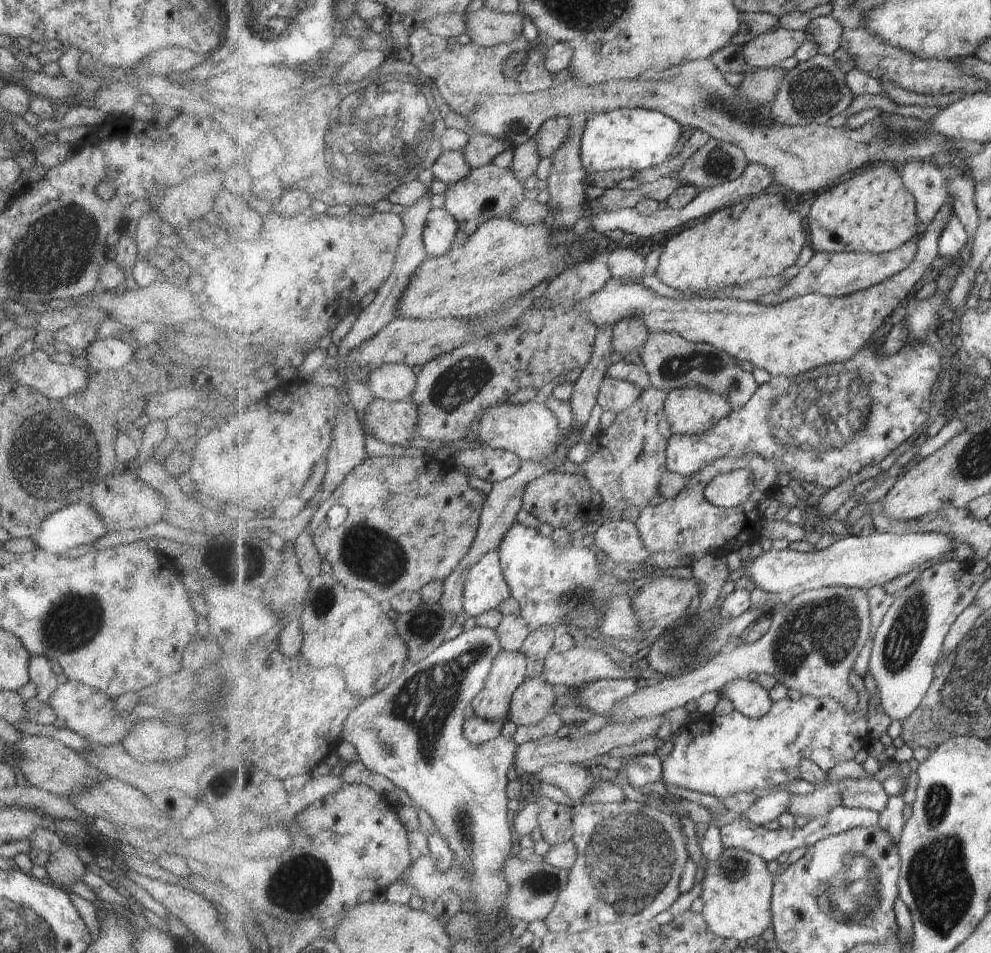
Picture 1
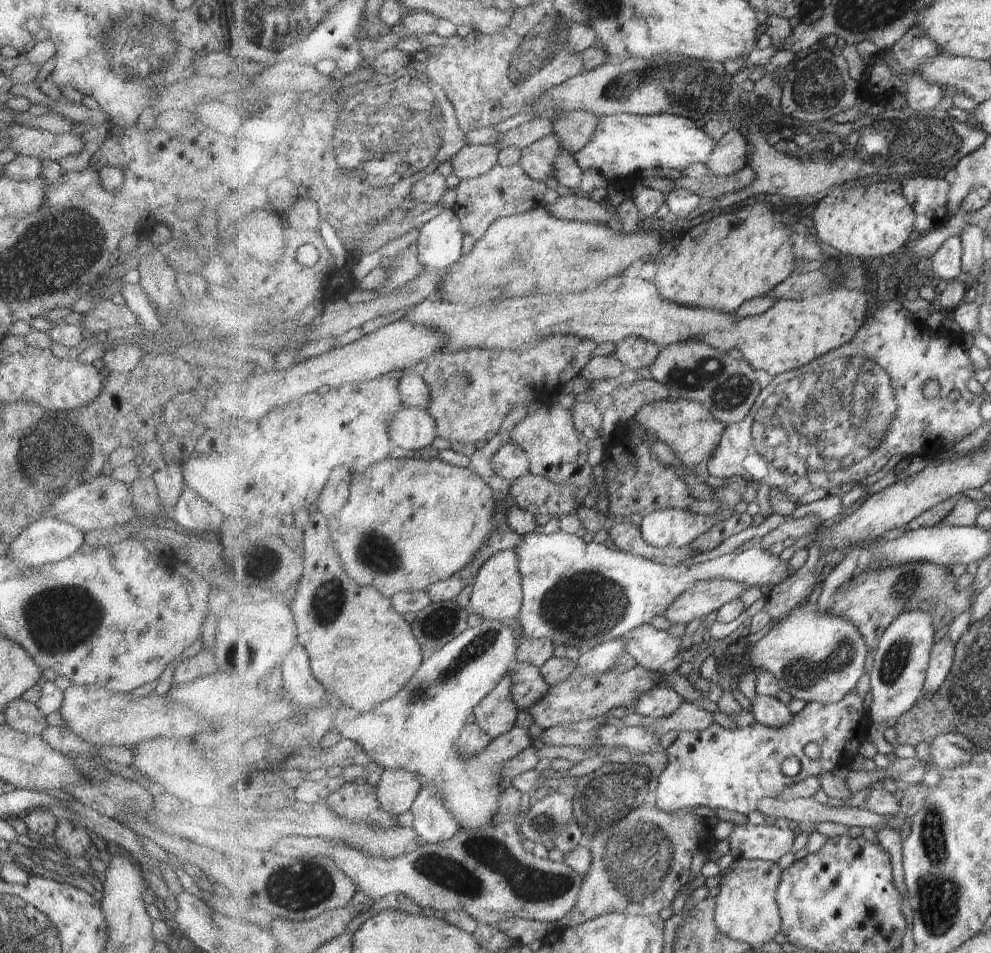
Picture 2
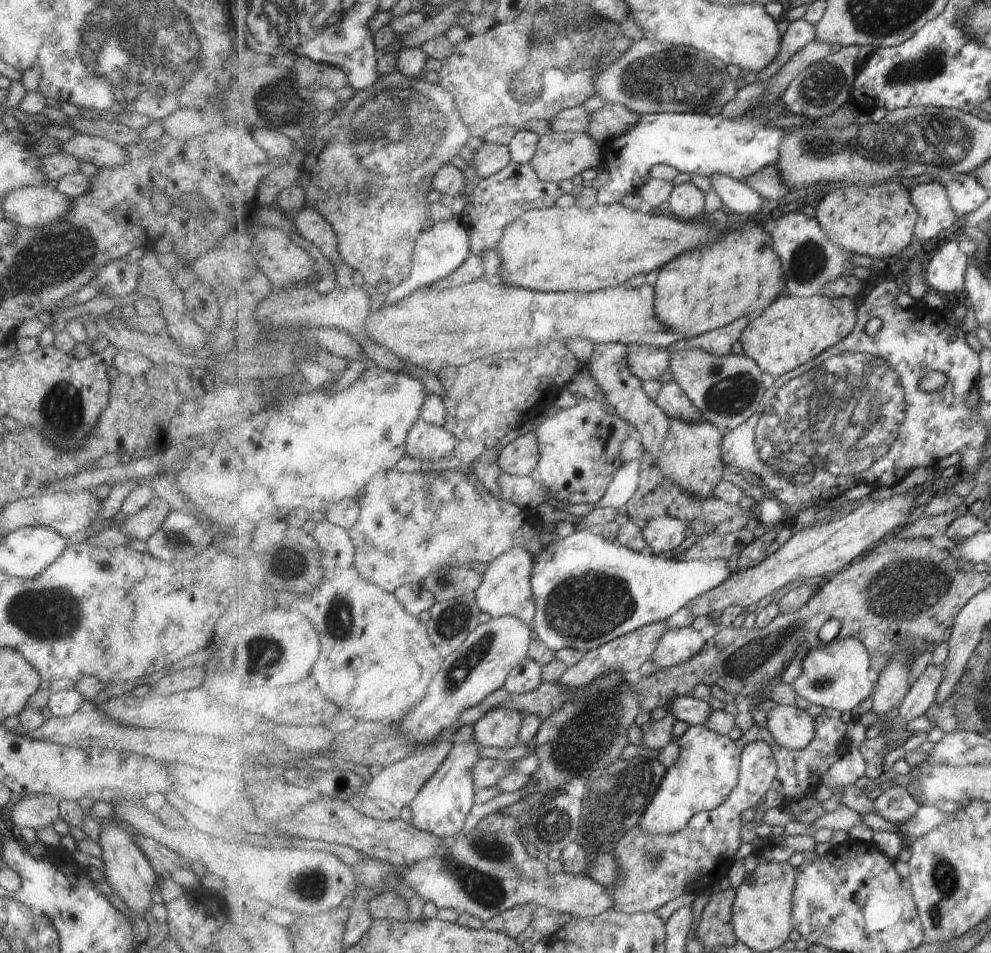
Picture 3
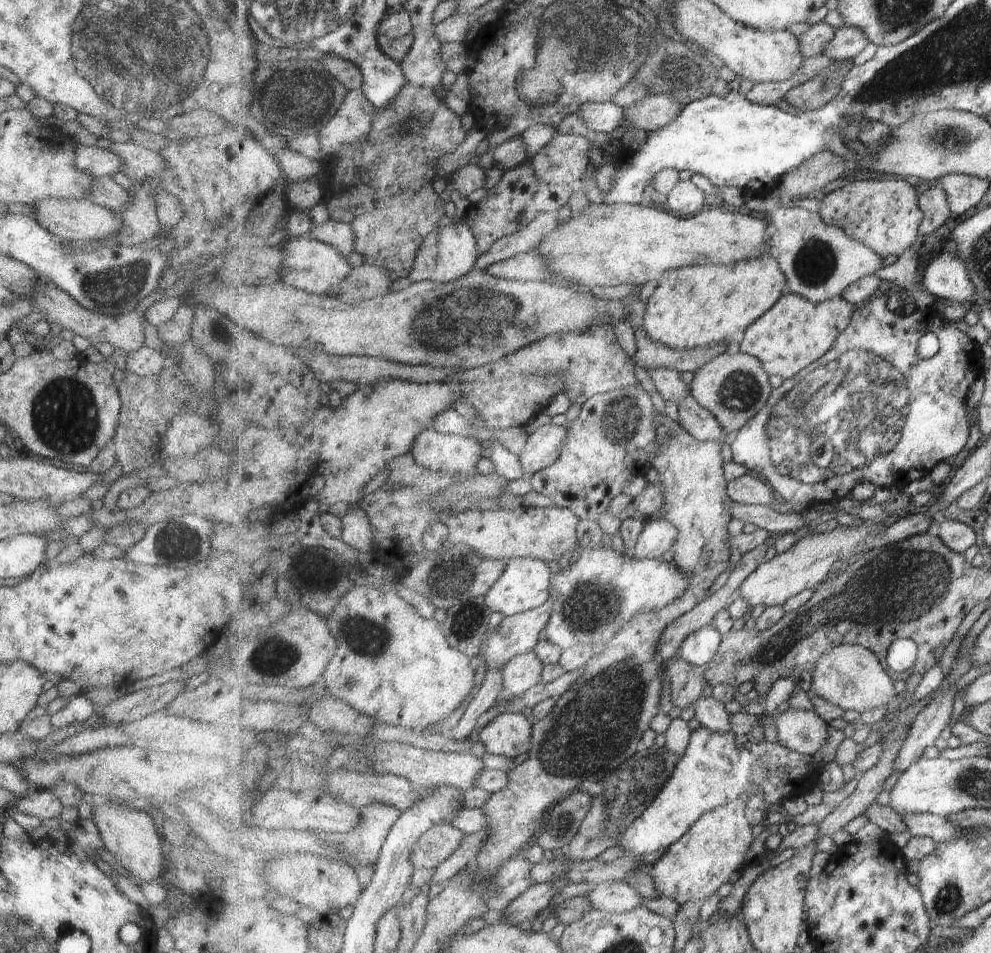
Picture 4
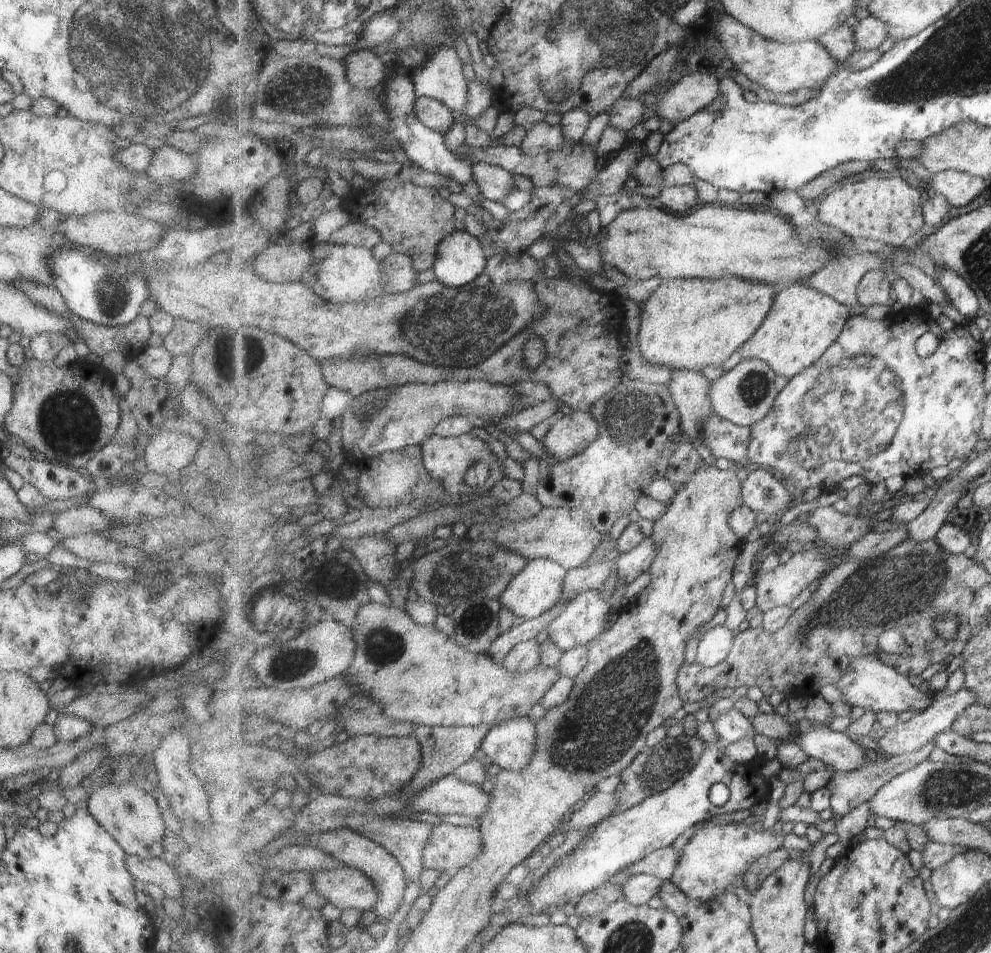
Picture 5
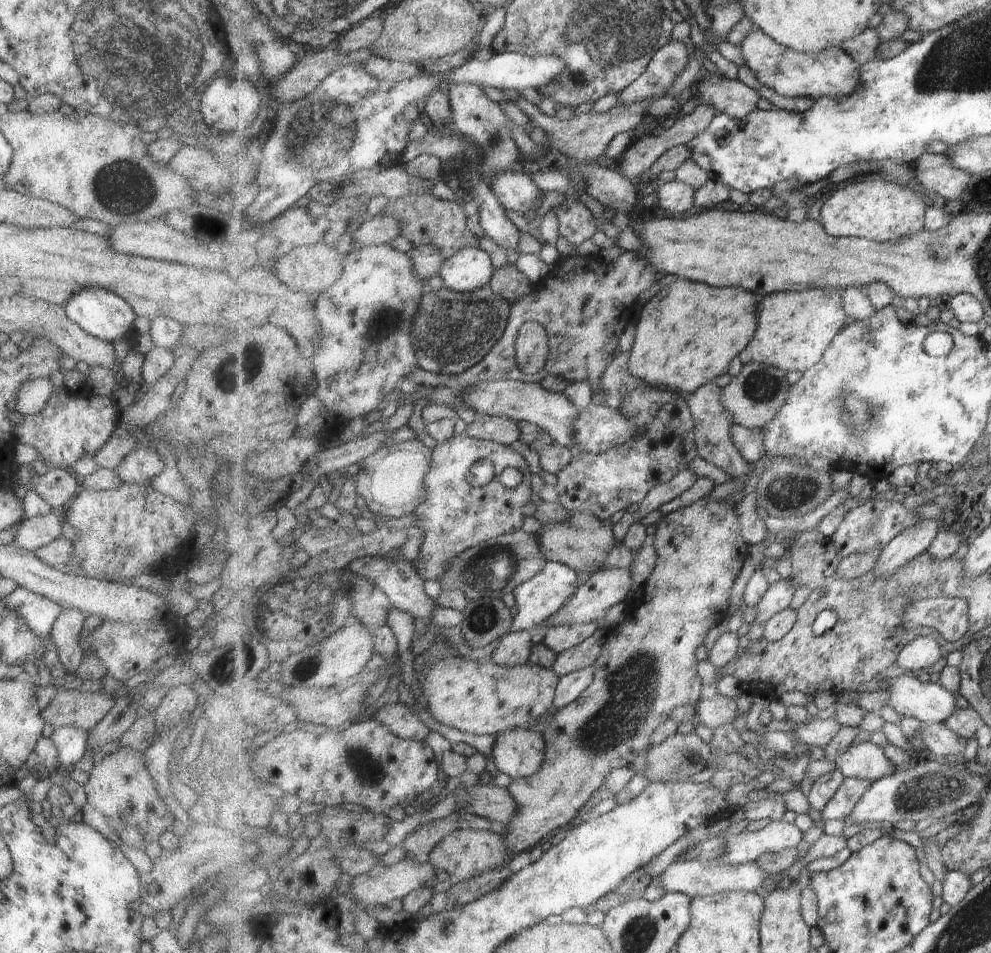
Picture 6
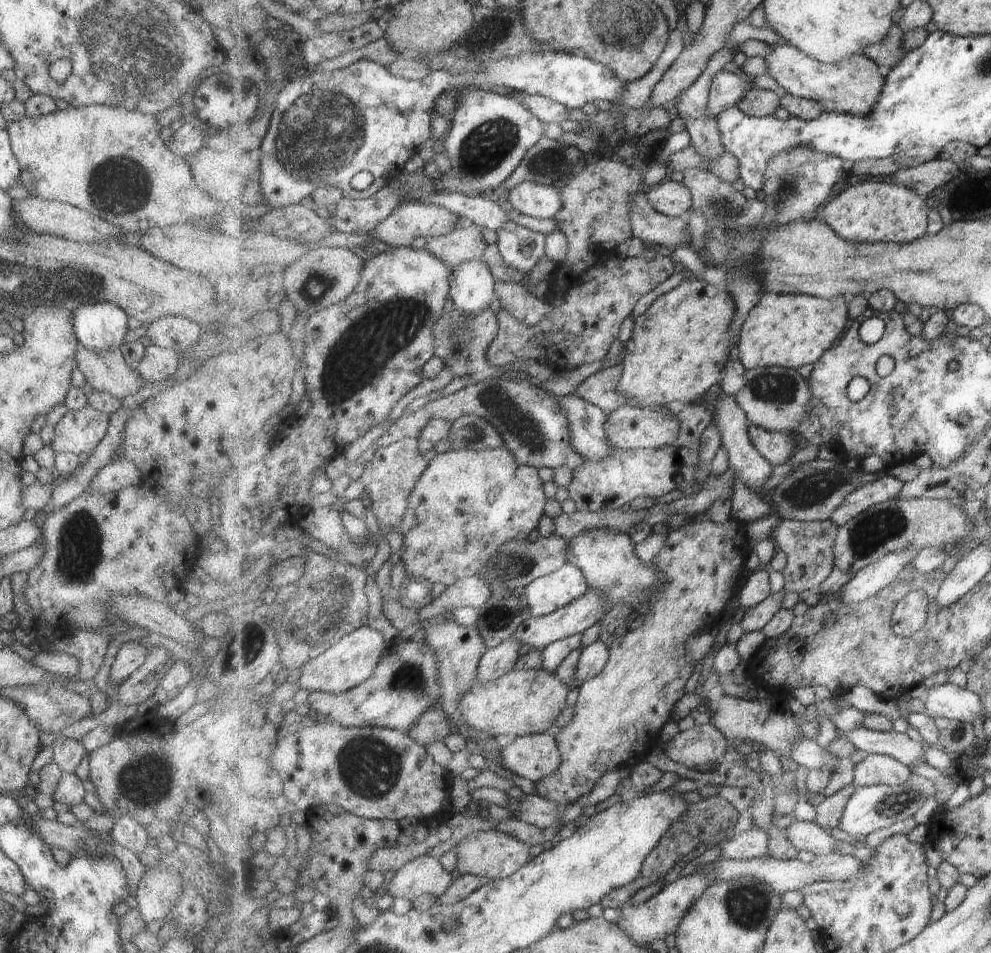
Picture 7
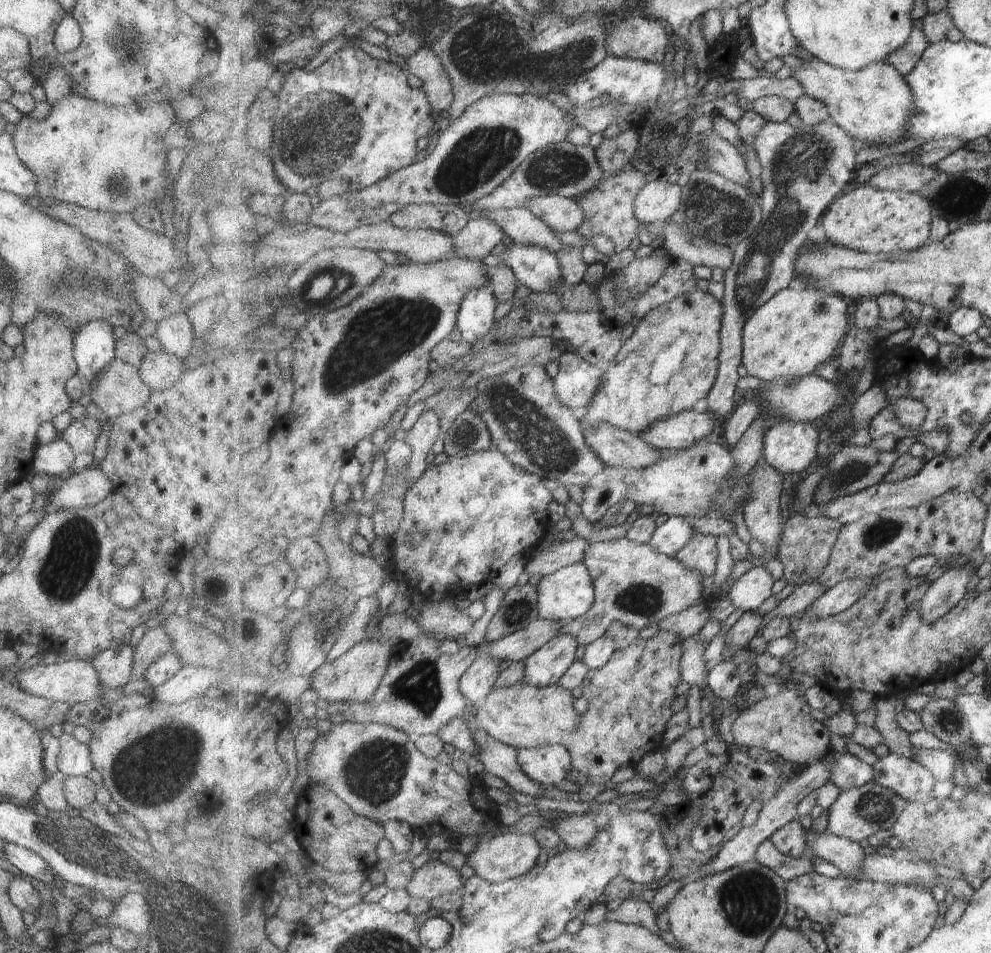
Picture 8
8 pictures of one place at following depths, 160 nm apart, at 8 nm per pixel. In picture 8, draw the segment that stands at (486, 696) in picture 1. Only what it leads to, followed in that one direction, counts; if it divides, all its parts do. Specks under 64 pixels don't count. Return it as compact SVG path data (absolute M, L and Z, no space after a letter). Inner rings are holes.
M562 744L518 749L518 761L529 778L545 786L567 779L573 768L572 754Z

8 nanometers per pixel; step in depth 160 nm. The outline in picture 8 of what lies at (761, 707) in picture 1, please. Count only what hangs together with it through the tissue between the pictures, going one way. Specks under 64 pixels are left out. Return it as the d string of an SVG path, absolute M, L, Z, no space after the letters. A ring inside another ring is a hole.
M889 752L872 767L875 783L896 791L909 803L926 803L933 799L933 788L938 780L913 758Z

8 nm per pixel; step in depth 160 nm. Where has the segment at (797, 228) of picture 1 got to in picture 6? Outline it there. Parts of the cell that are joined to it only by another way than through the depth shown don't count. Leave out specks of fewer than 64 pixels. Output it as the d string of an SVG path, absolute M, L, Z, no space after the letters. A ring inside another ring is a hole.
M679 280L663 286L639 309L636 338L630 353L630 373L645 384L687 396L721 374L729 374L735 356L756 336L760 310L757 296L741 288L711 288L702 282Z

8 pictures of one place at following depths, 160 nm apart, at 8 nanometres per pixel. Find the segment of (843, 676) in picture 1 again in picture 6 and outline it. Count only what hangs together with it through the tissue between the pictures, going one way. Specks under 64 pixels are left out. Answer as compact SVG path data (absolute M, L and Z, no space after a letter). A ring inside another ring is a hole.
M901 675L887 677L882 684L890 693L887 705L926 724L943 723L958 709L953 693L939 683L922 683L916 676Z

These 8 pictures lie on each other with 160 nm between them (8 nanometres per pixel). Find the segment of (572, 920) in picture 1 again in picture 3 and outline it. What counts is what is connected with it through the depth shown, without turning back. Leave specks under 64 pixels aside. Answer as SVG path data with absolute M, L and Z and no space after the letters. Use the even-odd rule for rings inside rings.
M765 741L750 742L742 754L742 767L740 770L740 781L737 788L729 795L727 801L712 811L703 811L697 813L690 821L687 827L673 834L652 835L641 825L634 826L617 843L612 854L617 854L619 862L619 880L614 882L608 893L614 900L616 911L622 911L627 914L633 913L654 913L657 908L669 904L673 898L683 896L689 892L694 894L710 891L714 885L723 886L727 880L727 874L735 862L735 852L741 846L741 814L747 810L755 810L762 802L765 794L769 792L773 780L778 776L777 762L771 743Z

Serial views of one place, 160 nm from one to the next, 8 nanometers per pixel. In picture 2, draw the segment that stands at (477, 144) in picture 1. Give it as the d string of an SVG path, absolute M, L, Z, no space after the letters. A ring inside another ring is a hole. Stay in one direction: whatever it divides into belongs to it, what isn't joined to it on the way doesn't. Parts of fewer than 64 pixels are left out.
M549 116L536 117L501 134L495 147L499 148L499 151L505 150L507 146L525 149L527 146L553 135L555 132L553 126L555 126L553 118Z

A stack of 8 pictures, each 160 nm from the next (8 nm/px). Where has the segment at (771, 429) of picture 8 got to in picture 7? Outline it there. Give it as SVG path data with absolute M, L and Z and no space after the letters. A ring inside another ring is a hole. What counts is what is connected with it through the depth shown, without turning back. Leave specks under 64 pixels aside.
M751 424L748 433L756 449L773 466L781 466L802 444L797 436L786 431L770 431Z

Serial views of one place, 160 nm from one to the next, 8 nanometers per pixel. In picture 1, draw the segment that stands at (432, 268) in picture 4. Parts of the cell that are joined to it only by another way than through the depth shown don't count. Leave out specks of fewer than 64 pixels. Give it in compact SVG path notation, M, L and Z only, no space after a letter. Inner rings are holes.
M445 207L431 209L425 221L424 245L431 257L440 257L455 248L455 236L460 229L457 219Z

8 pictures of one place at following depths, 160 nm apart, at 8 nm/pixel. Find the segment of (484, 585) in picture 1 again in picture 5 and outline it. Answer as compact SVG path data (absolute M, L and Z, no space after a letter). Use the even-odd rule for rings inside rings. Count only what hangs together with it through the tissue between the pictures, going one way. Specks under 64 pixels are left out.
M547 559L530 560L510 581L498 596L501 606L505 606L517 617L531 620L553 609L562 598L564 580L568 570L561 563Z

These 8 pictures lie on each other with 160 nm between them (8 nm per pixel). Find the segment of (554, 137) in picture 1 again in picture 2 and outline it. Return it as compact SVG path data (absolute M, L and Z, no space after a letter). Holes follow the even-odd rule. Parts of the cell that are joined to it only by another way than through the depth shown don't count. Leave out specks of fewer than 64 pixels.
M585 110L563 113L562 116L554 119L553 130L561 142L561 148L573 156L583 150L593 140L599 120L601 117Z

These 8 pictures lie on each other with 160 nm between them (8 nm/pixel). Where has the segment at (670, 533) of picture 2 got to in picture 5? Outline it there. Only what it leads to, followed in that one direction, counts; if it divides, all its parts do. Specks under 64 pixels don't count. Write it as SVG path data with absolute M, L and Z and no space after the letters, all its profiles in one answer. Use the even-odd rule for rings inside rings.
M652 536L645 537L638 547L617 558L617 577L629 584L643 572L649 572L657 556L658 542Z

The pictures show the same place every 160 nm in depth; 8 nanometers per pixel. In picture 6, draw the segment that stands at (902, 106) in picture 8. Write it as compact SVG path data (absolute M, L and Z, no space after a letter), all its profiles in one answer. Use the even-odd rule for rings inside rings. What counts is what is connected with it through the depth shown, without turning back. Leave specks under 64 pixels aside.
M757 28L741 43L746 66L761 84L786 97L842 97L854 93L860 81L860 64L841 47L829 47L813 54L802 53L775 42Z

